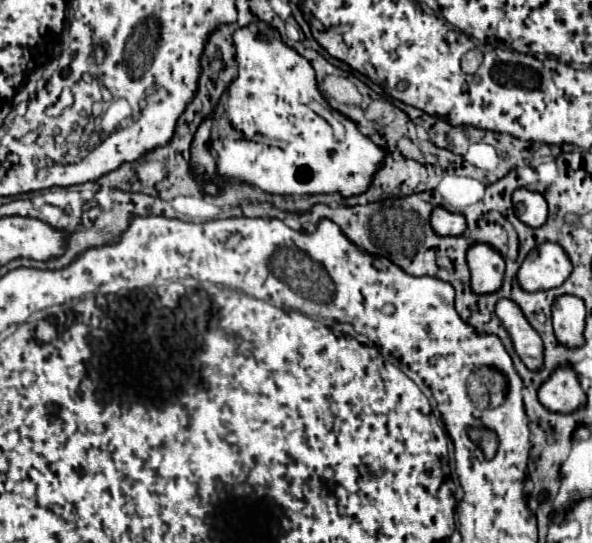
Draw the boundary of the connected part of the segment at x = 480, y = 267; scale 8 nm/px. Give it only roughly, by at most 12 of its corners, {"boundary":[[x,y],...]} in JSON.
{"boundary":[[489,243],[467,249],[471,289],[501,287],[505,261]]}

